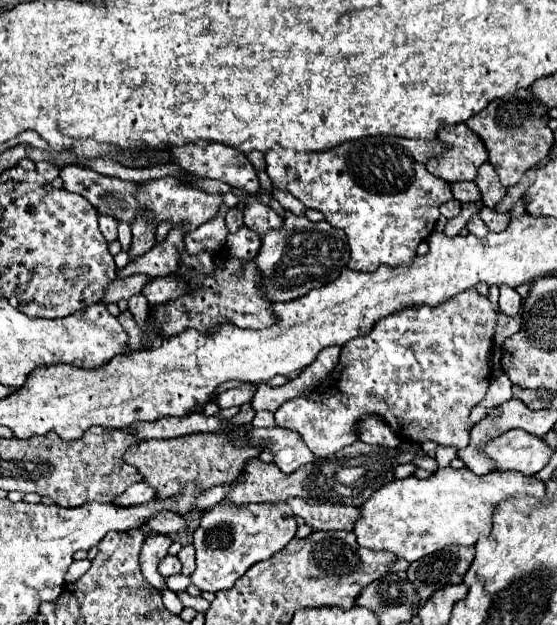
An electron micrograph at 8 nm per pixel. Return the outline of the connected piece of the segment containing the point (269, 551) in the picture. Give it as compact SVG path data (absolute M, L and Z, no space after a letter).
M220 501L206 509L200 527L194 531L196 571L192 583L200 591L230 589L254 563L270 559L276 551L284 549L296 535L298 523L288 503L250 503L234 505Z

